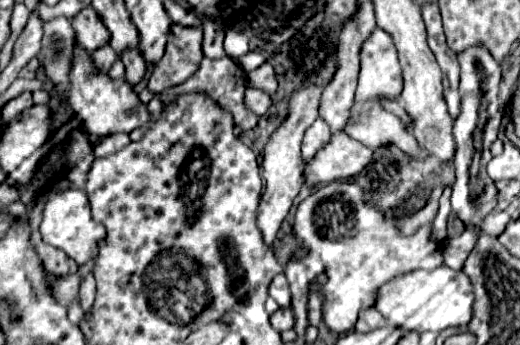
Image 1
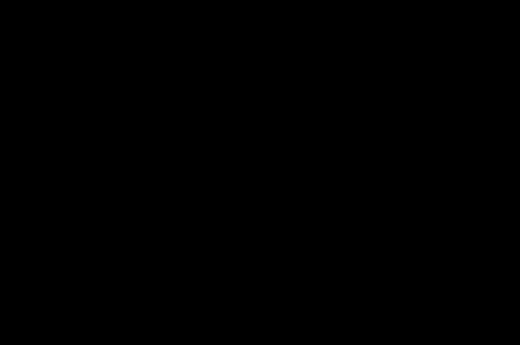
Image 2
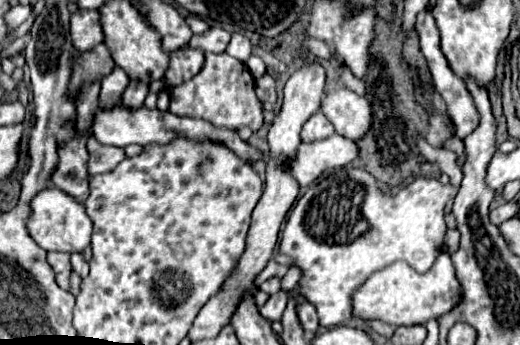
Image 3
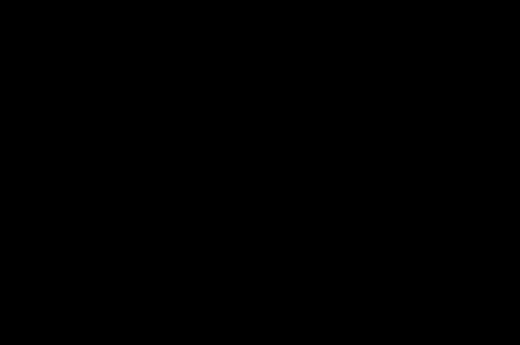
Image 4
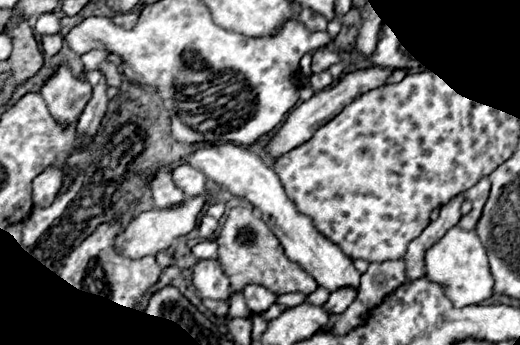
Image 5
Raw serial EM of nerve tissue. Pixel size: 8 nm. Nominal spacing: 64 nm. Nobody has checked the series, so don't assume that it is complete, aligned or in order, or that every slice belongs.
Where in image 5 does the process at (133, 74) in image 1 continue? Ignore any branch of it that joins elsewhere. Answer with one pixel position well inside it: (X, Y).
(339, 299)

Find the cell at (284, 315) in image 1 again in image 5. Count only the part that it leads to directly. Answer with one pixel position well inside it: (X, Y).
(324, 58)

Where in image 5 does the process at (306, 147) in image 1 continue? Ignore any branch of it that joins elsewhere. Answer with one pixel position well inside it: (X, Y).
(190, 180)

